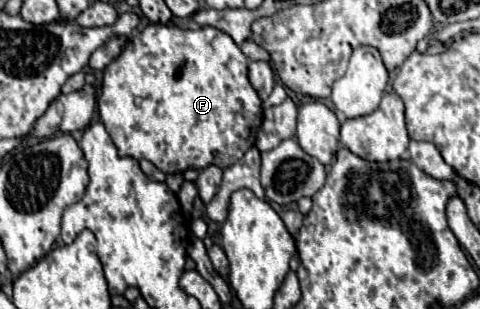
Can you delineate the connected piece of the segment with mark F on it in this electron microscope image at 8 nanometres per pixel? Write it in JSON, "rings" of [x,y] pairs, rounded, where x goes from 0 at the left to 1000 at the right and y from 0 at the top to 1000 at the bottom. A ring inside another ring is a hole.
{"rings":[[[306,81],[298,100],[277,107],[269,120],[269,133],[260,139],[252,178],[244,178],[244,191],[235,191],[235,204],[227,204],[227,217],[219,217],[219,230],[215,230],[210,307],[206,307],[202,346],[206,346],[210,392],[223,411],[244,489],[248,489],[248,502],[252,508],[277,508],[285,521],[306,515],[327,547],[335,547],[340,560],[381,560],[390,540],[423,547],[423,540],[431,540],[440,528],[448,528],[448,534],[469,547],[469,540],[494,528],[502,515],[502,502],[519,476],[527,476],[535,424],[544,411],[544,385],[548,385],[544,320],[540,320],[535,294],[527,294],[527,275],[519,269],[519,191],[506,178],[506,165],[490,146],[490,133],[473,107],[465,107],[465,100],[456,100],[448,87],[415,87],[406,100],[406,94],[373,94],[365,81]]]}

